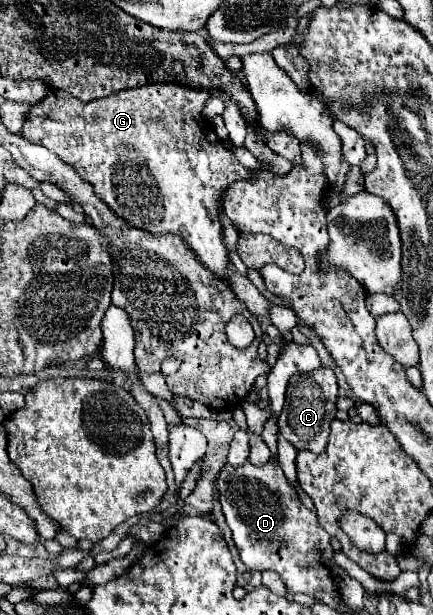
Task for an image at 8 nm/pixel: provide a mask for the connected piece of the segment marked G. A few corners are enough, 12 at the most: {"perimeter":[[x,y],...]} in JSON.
{"perimeter":[[51,91],[21,135],[125,223],[229,281],[219,201],[251,181],[211,95]]}

